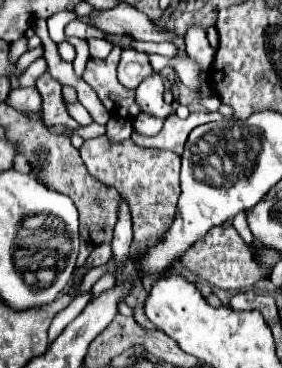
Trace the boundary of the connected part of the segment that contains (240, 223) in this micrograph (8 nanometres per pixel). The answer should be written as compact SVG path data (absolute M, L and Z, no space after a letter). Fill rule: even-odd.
M236 214L236 216L234 216L234 220L232 220L232 226L234 226L234 228L236 228L236 232L244 238L244 242L246 242L246 244L254 242L254 236L250 234L250 228L246 226L246 214Z

